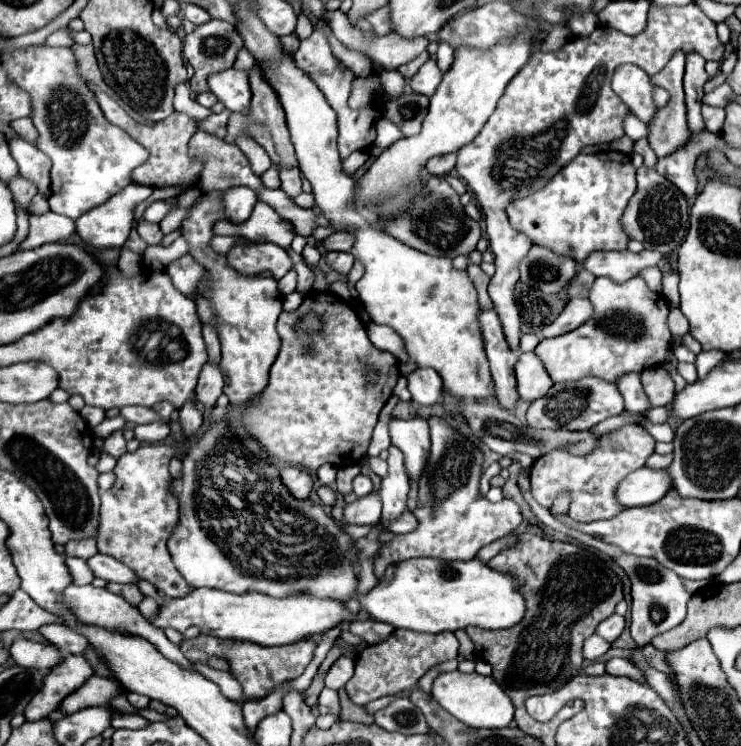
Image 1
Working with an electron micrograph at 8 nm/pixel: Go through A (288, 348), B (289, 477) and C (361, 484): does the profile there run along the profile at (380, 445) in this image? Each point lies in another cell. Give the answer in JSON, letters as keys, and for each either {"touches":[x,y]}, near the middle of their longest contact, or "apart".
{"A":{"touches":[375,425]},"B":"apart","C":"apart"}

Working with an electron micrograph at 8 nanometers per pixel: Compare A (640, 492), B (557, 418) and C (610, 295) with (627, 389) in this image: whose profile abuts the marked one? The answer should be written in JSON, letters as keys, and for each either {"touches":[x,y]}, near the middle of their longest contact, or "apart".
{"A":"apart","B":{"touches":[621,395]},"C":{"touches":[628,373]}}

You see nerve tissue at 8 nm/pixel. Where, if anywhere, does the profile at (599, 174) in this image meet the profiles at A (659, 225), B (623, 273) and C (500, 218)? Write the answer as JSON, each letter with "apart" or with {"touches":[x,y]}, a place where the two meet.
{"A":{"touches":[626,205]},"B":{"touches":[601,250]},"C":{"touches":[526,197]}}

